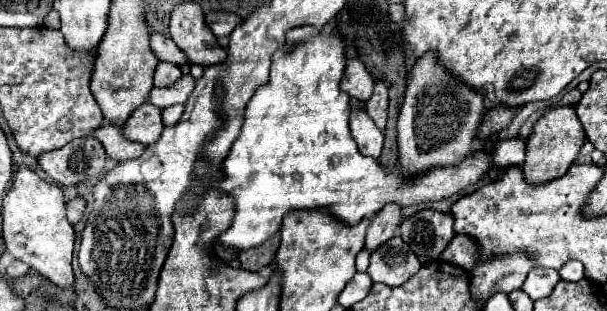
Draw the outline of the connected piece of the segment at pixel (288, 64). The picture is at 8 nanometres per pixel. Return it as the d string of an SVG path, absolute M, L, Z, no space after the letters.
M297 27L287 31L287 41L293 43L293 49L281 53L279 59L271 63L271 79L267 85L259 87L257 93L247 103L247 111L243 115L243 127L239 137L235 139L227 159L223 161L223 175L219 179L221 193L235 199L235 217L231 227L219 235L221 245L231 247L235 251L251 249L267 241L273 233L279 231L281 219L289 211L297 209L327 209L335 219L345 225L357 225L363 217L371 217L379 213L387 203L395 203L399 207L419 205L419 203L435 203L443 201L461 189L481 181L491 167L505 171L509 167L523 167L525 163L525 139L511 137L495 143L493 153L471 153L457 165L447 167L429 167L417 175L403 175L401 165L385 167L379 165L373 157L365 157L359 153L351 133L349 133L349 95L339 89L343 71L345 71L345 45L339 35L327 35L323 31L315 31L313 27Z

